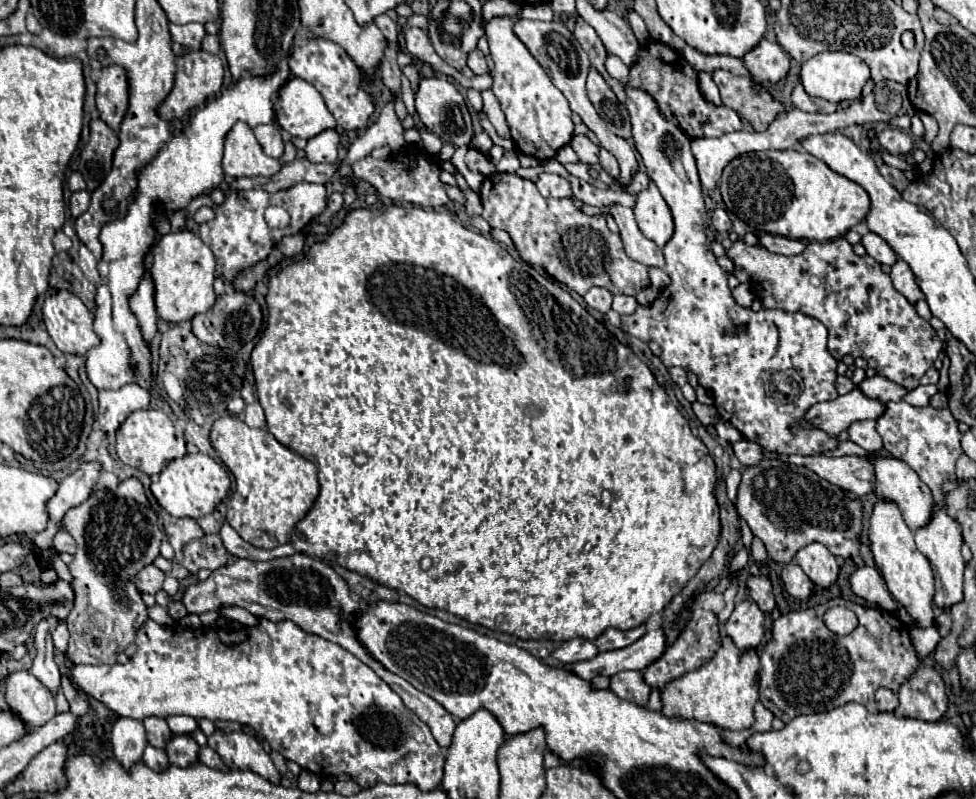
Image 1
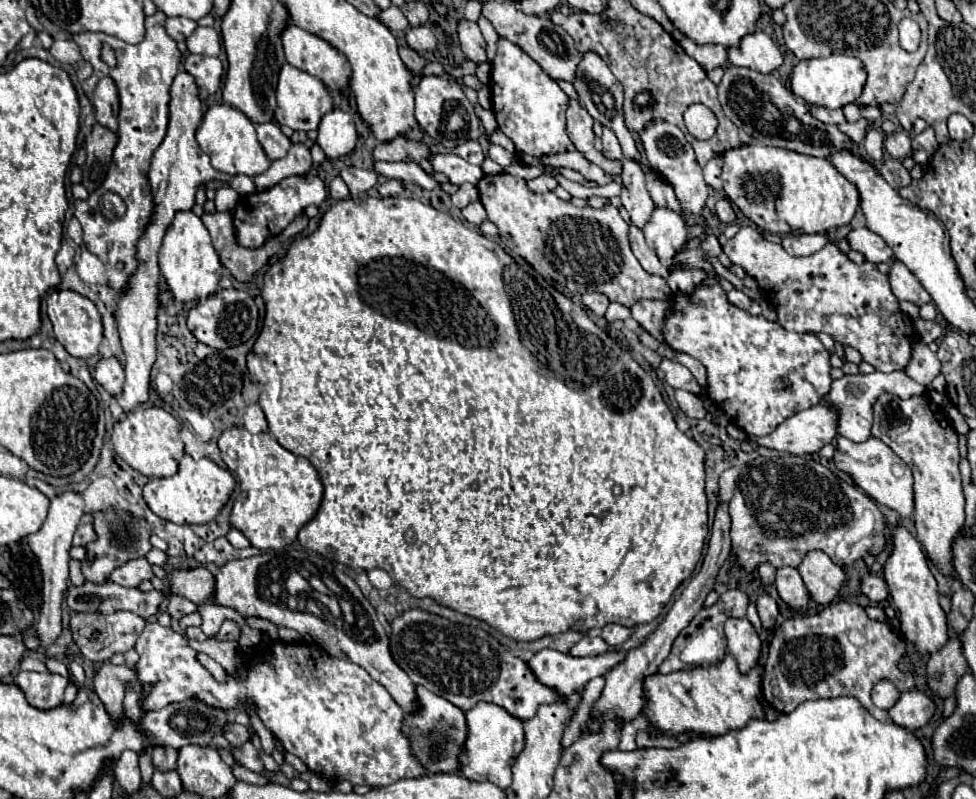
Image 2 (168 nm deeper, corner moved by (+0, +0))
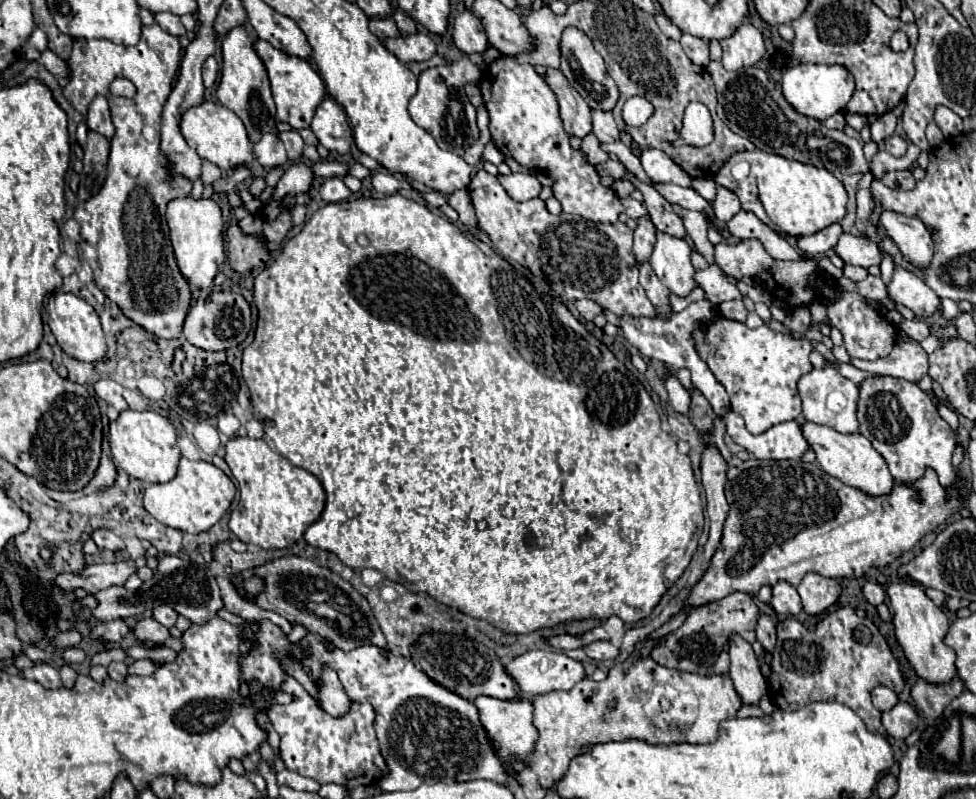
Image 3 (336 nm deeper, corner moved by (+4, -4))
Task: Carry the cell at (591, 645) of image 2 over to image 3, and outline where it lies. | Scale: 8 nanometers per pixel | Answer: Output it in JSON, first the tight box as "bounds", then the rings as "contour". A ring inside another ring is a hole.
{"bounds":[584,642,618,660],"contour":[[[592,642],[588,646],[584,646],[584,652],[588,658],[592,660],[614,660],[618,656],[618,648],[612,646],[610,642]]]}

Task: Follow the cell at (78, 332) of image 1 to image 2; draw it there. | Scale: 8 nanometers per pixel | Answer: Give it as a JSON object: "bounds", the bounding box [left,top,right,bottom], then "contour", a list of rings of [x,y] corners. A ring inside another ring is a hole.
{"bounds":[48,290,102,358],"contour":[[[52,290],[48,294],[48,316],[54,324],[54,334],[58,338],[58,342],[66,348],[68,354],[72,354],[74,358],[90,358],[98,354],[98,346],[102,342],[102,322],[100,322],[100,314],[94,306],[94,302],[90,302],[86,296],[72,292],[72,290]]]}

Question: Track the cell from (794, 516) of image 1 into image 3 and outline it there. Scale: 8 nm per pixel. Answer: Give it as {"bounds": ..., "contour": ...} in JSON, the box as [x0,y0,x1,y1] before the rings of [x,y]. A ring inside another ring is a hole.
{"bounds":[688,460,960,606],"contour":[[[746,460],[738,468],[728,470],[726,500],[730,504],[730,512],[724,524],[724,536],[716,556],[712,558],[710,570],[690,592],[688,604],[704,606],[736,590],[756,596],[760,586],[774,586],[778,580],[798,586],[808,572],[816,572],[826,578],[864,576],[870,568],[886,566],[900,554],[912,550],[924,534],[942,524],[958,508],[960,502],[956,496],[948,502],[944,496],[946,492],[932,470],[914,482],[914,486],[896,484],[892,494],[870,498],[864,492],[848,488],[840,480],[828,476],[816,464],[806,464],[802,460]]]}

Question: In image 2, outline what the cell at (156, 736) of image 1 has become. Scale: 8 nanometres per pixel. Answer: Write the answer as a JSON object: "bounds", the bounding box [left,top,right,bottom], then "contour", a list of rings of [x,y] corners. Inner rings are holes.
{"bounds":[150,746,178,772],"contour":[[[156,746],[150,750],[152,754],[152,764],[156,770],[160,772],[170,772],[170,770],[176,770],[176,758],[178,758],[178,752],[174,748],[162,748],[162,746]]]}

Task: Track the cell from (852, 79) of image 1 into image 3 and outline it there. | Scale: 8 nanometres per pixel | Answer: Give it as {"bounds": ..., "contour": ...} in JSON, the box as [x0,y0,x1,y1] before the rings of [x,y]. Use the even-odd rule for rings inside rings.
{"bounds":[782,64,854,120],"contour":[[[798,64],[790,70],[786,70],[782,78],[782,92],[784,98],[798,110],[800,114],[814,118],[814,120],[826,120],[832,114],[846,108],[854,94],[854,76],[840,64]]]}

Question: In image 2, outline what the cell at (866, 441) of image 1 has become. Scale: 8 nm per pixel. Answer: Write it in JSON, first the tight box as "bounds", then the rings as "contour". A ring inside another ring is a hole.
{"bounds":[822,372,926,442],"contour":[[[872,372],[872,374],[844,374],[838,380],[832,380],[830,390],[824,394],[822,404],[834,408],[838,412],[838,434],[852,440],[852,442],[864,442],[870,438],[870,426],[872,426],[872,404],[876,398],[884,392],[894,392],[900,398],[910,398],[916,394],[926,394],[926,388],[908,378],[904,372]]]}

